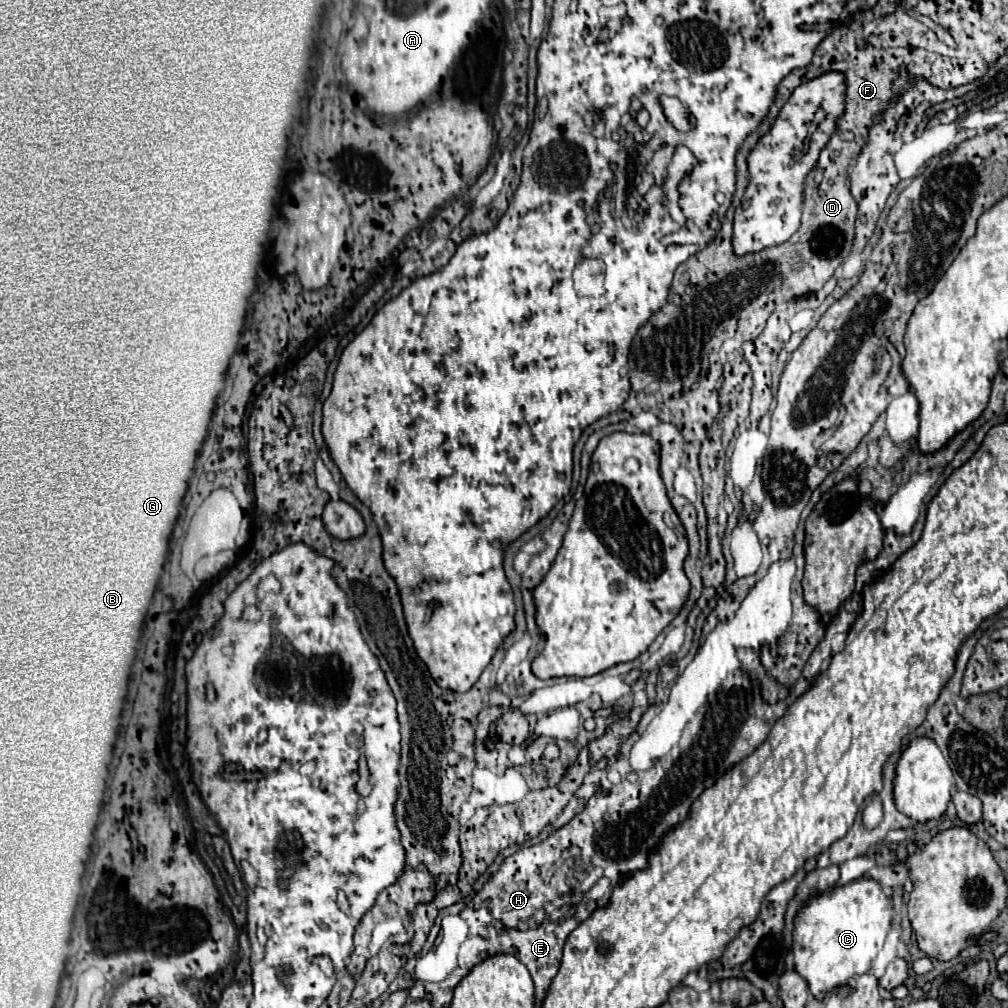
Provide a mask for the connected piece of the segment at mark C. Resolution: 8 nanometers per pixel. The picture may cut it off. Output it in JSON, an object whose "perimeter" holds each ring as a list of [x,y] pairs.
{"perimeter":[[[859,878],[817,892],[799,908],[793,926],[793,964],[817,1000],[871,968],[891,930],[891,916],[891,898],[881,894],[881,886],[873,878]]]}

